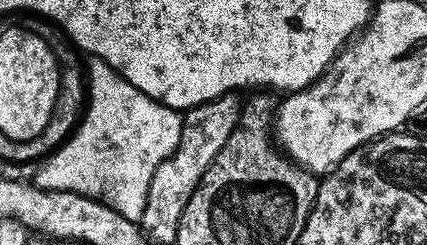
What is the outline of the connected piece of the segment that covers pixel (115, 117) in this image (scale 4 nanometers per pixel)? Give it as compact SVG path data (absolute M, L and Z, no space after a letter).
M88 59L85 76L89 81L89 103L70 137L38 165L35 187L44 190L71 190L79 176L87 176L86 195L102 197L130 220L142 221L149 182L165 158L181 142L183 117L176 109L150 100L123 76L118 76L103 60Z

